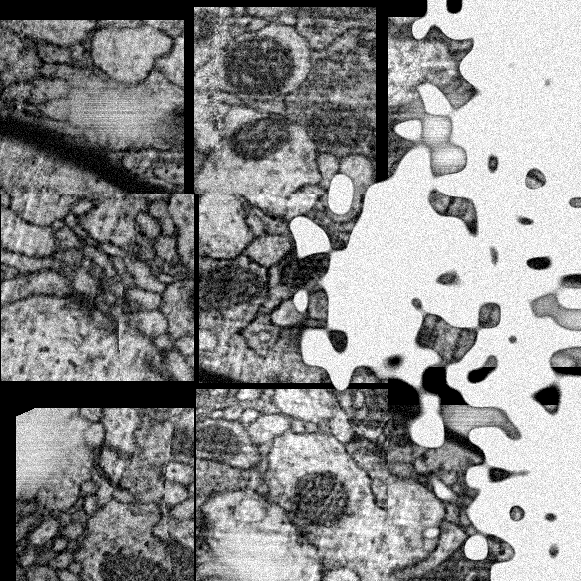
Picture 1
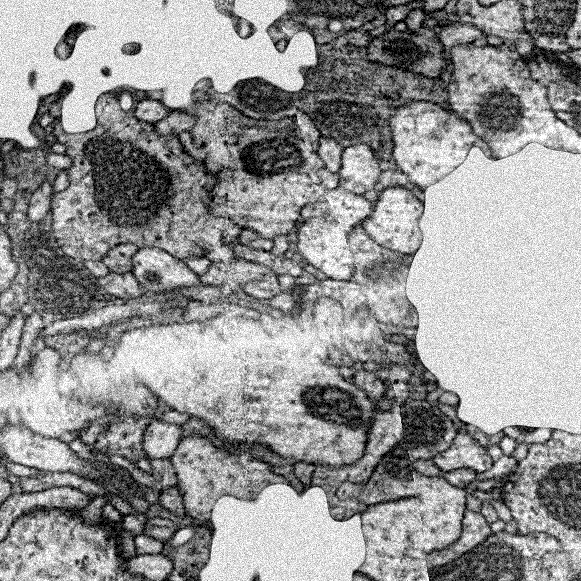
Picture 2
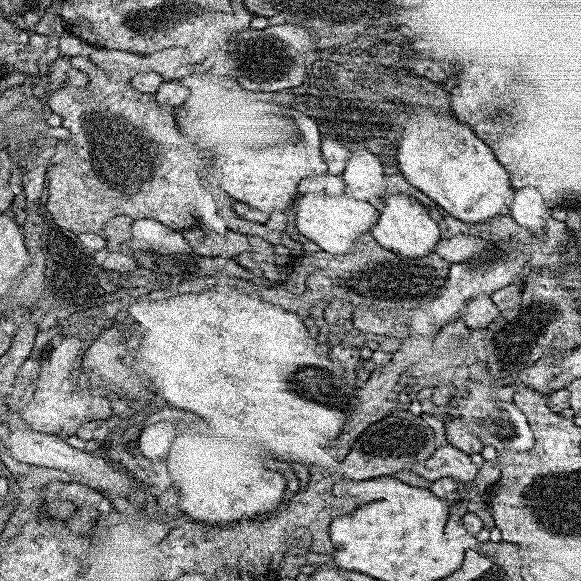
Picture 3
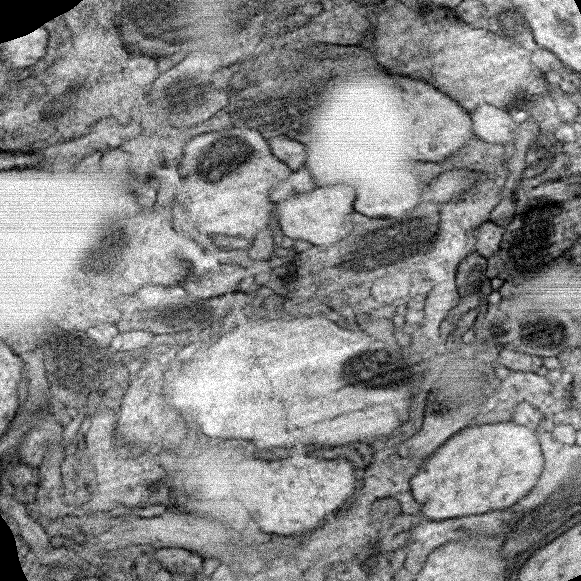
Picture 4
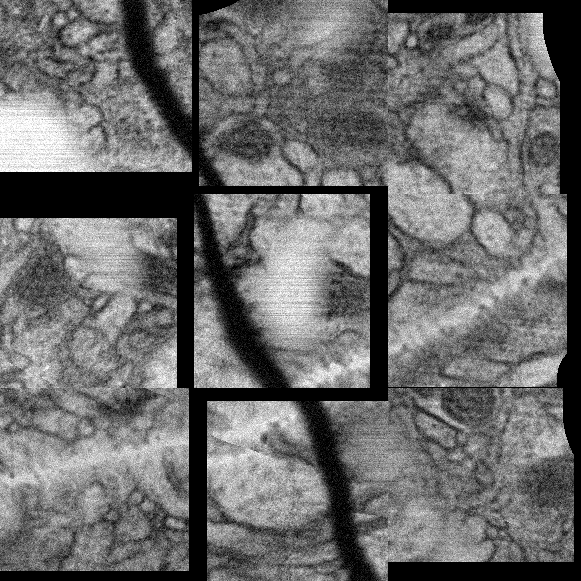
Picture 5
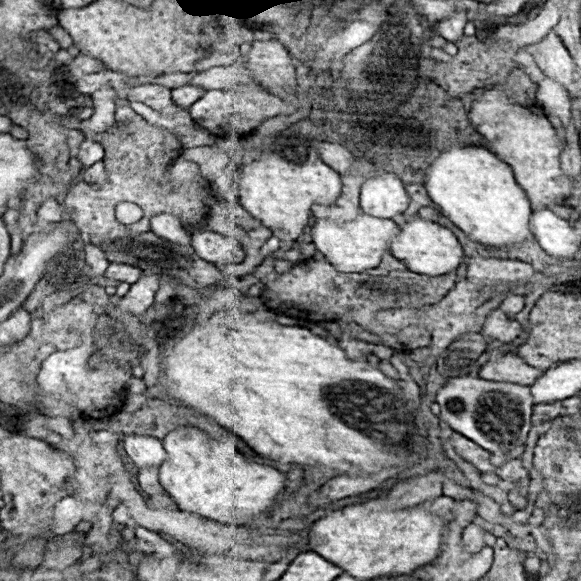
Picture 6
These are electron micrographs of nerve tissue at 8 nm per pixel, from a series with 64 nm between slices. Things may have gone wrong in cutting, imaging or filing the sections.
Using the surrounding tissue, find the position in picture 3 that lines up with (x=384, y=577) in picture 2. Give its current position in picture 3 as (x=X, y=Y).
(x=382, y=573)

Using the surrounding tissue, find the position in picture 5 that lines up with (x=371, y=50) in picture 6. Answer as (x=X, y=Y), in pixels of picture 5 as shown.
(x=331, y=47)

